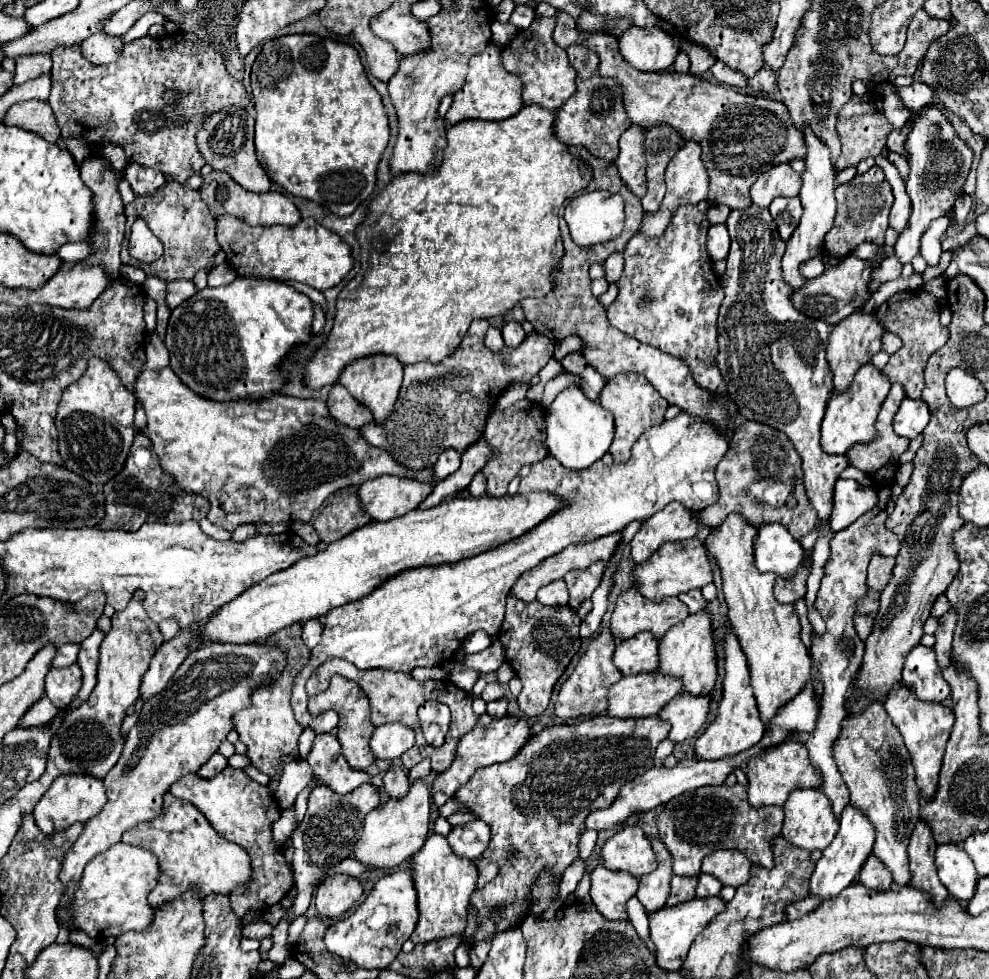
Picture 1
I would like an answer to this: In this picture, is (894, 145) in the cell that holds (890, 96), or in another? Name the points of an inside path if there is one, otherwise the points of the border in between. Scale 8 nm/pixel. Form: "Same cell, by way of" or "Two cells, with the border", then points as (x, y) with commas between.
Two cells, with the border (893, 129), (903, 128), (910, 121)

